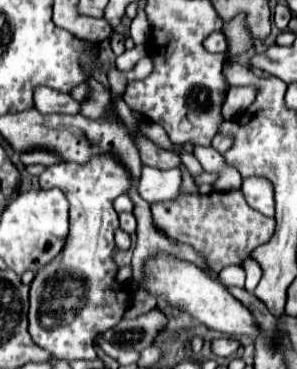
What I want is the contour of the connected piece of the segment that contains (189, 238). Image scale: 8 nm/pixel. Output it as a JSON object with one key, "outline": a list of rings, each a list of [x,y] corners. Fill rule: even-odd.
{"outline":[[[213,190],[211,194],[205,196],[183,194],[179,196],[179,200],[151,204],[151,214],[155,218],[155,226],[159,226],[163,234],[199,250],[215,272],[221,272],[225,266],[231,264],[241,266],[249,250],[267,242],[274,234],[276,226],[274,217],[259,214],[245,202],[241,190],[231,190],[231,192]]]}

